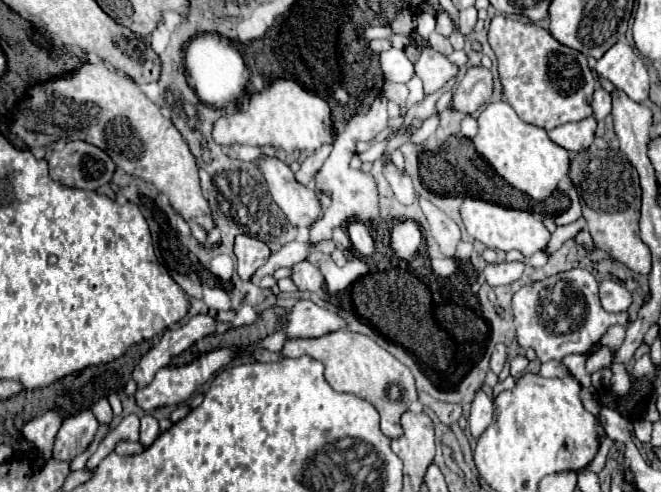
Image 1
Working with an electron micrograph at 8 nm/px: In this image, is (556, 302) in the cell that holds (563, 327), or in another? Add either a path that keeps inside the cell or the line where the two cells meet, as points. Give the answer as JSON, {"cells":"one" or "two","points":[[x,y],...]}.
{"cells":"one","points":[[561,315]]}

